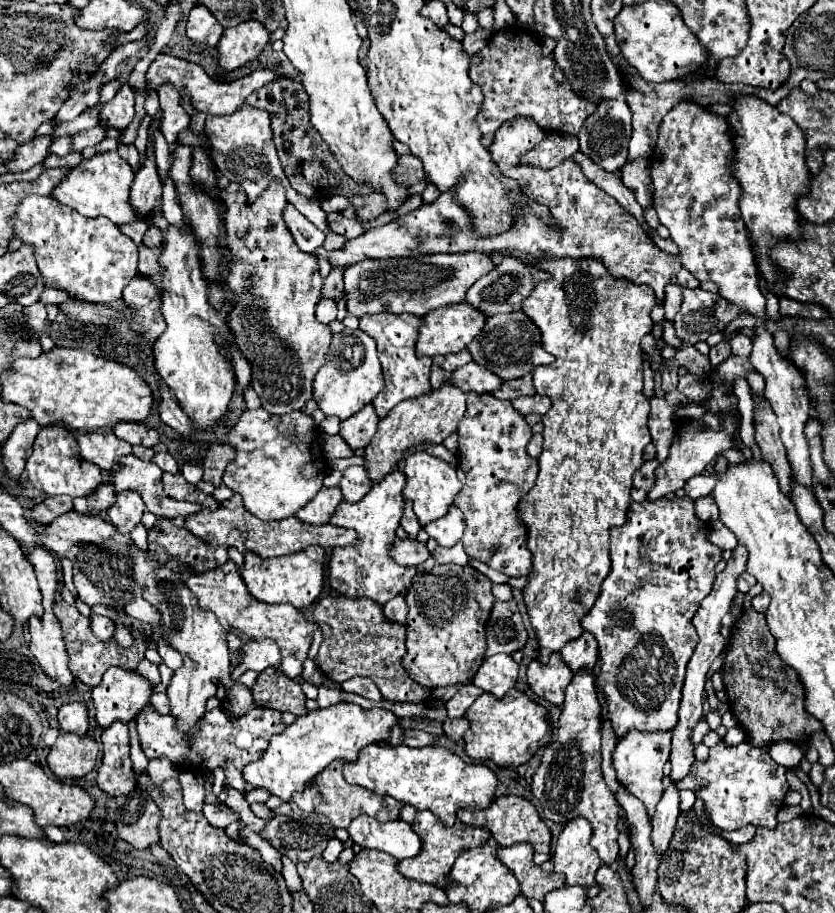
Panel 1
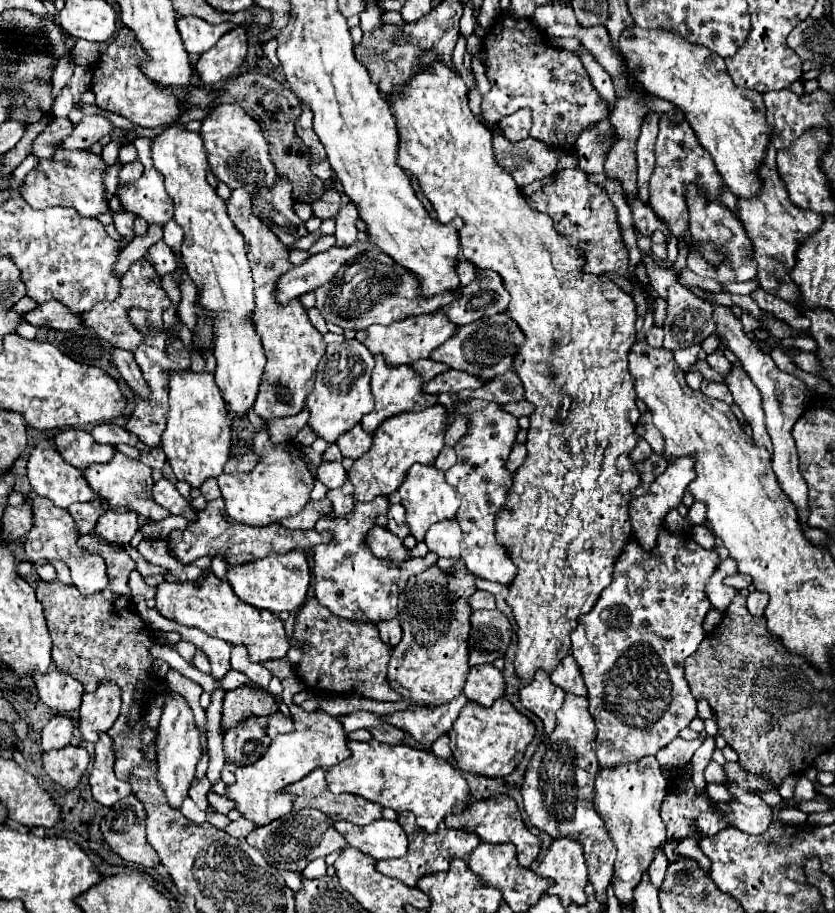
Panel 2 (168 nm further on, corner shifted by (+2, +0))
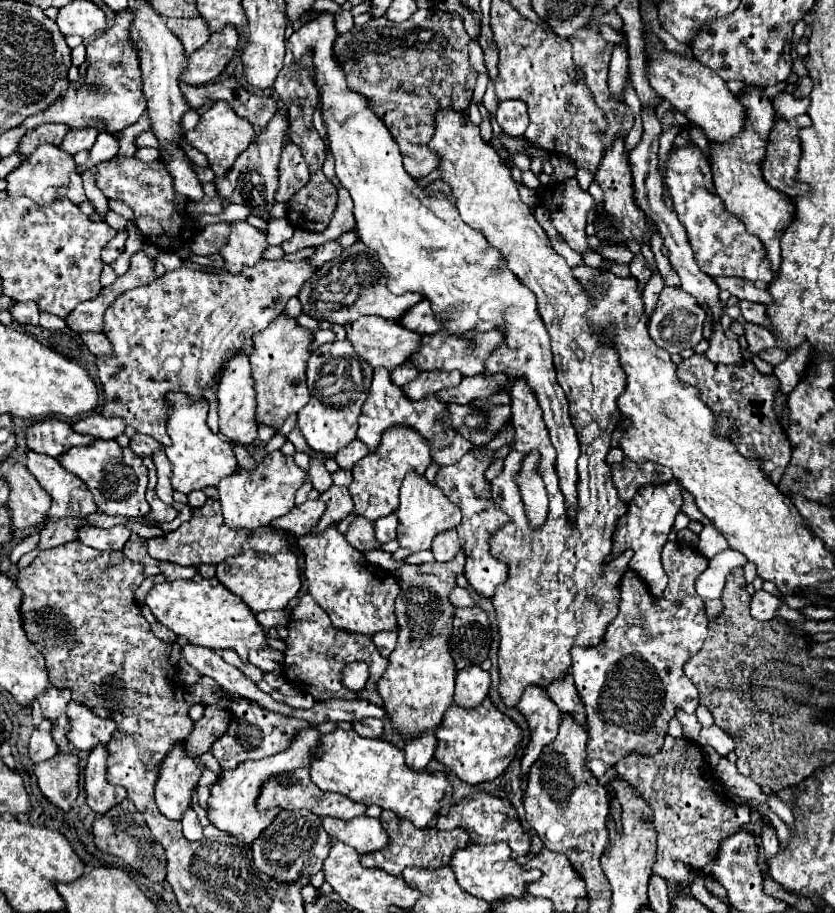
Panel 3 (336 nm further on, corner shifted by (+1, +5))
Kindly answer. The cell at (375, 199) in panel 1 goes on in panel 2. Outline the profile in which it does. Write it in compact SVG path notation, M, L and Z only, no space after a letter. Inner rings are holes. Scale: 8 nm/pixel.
M352 202L344 204L340 208L340 214L338 214L338 220L336 220L336 232L334 232L334 238L336 238L336 246L352 246L354 240L356 240L356 220L358 220L358 212L356 212L356 206Z

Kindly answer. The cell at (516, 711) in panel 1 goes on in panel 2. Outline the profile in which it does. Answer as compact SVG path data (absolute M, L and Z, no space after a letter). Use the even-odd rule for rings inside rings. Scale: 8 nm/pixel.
M504 696L496 698L496 702L490 708L484 708L476 702L468 702L460 716L454 720L450 736L450 748L452 756L460 770L486 776L486 778L504 778L508 776L522 760L526 746L532 742L536 734L534 724L530 718L520 714Z

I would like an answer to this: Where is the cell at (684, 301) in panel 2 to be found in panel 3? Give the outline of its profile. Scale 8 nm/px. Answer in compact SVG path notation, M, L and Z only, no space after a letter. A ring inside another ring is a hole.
M665 287L661 291L659 303L649 319L649 333L651 339L669 353L681 353L683 349L695 347L703 339L703 323L707 319L707 313L701 309L701 305L689 297L681 287Z

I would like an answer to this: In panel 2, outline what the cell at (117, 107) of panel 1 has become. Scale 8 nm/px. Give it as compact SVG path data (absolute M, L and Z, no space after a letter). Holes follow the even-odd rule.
M100 114L86 116L78 126L74 126L72 134L64 140L64 148L86 150L92 144L96 144L102 136L110 134L110 130L112 130L112 124L104 116L100 116Z

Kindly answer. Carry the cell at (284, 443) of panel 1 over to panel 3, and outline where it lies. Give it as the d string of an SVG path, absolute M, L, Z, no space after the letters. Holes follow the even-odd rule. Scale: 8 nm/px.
M283 451L269 453L263 461L255 465L253 471L239 469L237 473L223 477L217 485L219 489L219 503L229 527L245 527L257 529L269 525L273 519L289 513L295 507L295 493L303 485L307 473L301 471L293 457L287 457Z

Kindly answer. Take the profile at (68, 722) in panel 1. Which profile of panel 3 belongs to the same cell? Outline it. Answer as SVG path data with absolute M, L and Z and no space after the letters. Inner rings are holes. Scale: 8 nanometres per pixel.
M47 719L41 725L35 727L35 731L29 739L29 755L31 755L33 763L47 761L47 759L51 759L53 755L59 753L57 743L51 737L51 729L53 729L53 723L47 721Z

